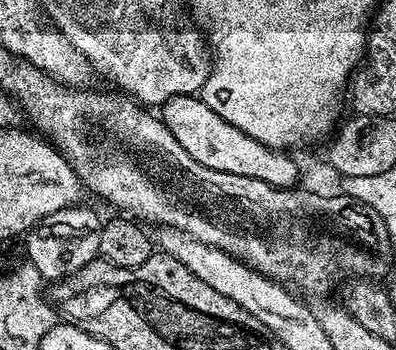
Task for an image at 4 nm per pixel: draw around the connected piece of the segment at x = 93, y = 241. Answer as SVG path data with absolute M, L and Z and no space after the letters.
M84 207L58 210L58 214L50 214L27 233L26 241L28 240L28 256L32 259L29 260L31 267L39 270L45 281L65 280L66 277L73 276L78 270L82 270L85 264L100 256L102 220Z

